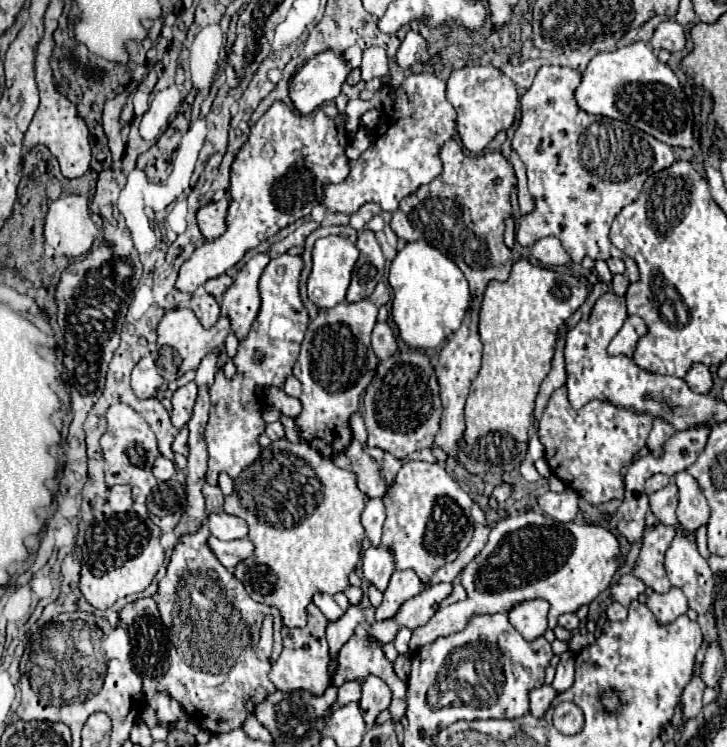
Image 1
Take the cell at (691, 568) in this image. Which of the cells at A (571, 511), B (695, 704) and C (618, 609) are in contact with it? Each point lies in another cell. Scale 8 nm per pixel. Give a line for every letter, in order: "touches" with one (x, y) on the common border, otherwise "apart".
A: apart
B: apart
C: apart

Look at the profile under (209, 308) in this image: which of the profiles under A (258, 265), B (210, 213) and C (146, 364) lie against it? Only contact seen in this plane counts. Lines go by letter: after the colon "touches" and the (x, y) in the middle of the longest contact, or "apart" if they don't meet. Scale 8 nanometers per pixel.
A: touches (219, 308)
B: apart
C: apart

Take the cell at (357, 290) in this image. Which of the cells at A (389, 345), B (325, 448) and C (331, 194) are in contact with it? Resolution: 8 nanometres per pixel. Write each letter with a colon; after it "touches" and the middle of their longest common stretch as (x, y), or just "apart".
A: apart
B: touches (357, 300)
C: apart

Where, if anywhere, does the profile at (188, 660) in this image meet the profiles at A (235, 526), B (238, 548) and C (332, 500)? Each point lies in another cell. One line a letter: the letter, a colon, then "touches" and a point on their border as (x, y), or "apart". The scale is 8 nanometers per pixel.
A: touches (208, 528)
B: touches (216, 556)
C: touches (259, 601)

